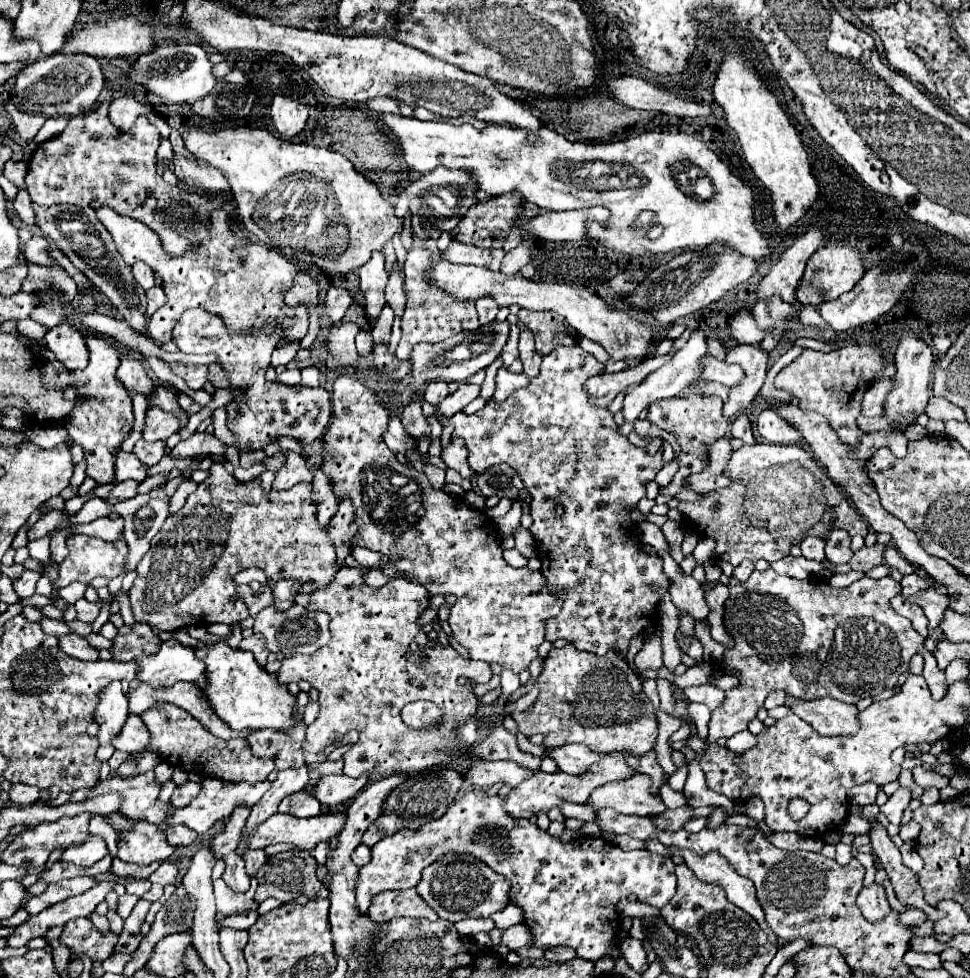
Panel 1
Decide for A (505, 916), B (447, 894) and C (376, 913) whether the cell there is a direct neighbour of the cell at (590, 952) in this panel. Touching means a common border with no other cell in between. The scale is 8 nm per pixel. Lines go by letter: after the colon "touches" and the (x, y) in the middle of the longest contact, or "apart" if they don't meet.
A: touches (519, 910)
B: touches (478, 859)
C: touches (387, 890)

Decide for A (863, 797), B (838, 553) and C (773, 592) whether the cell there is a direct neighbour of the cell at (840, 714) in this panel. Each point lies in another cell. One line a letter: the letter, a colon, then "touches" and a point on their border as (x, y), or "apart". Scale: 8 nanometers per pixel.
A: apart
B: apart
C: touches (821, 698)

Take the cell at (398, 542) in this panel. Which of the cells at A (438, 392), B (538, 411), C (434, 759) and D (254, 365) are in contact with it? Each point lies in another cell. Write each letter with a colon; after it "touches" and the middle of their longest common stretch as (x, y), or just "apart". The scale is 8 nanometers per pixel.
A: apart
B: touches (557, 599)
C: touches (413, 582)
D: touches (331, 414)

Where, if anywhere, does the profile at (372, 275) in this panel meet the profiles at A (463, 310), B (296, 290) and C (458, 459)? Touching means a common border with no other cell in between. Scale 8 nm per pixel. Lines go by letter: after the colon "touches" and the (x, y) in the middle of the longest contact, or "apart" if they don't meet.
A: apart
B: apart
C: apart

